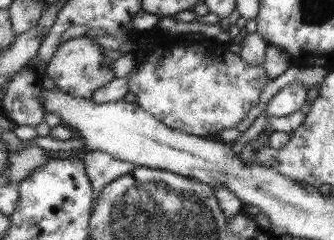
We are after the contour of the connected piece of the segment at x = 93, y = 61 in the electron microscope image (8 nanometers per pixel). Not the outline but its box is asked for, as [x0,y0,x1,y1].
[44,37,116,99]

